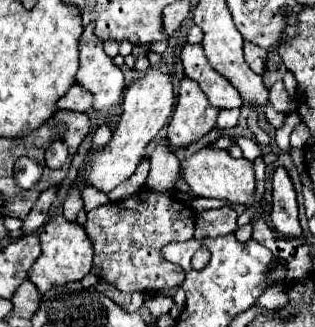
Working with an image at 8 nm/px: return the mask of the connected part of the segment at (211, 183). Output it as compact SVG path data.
M212 146L202 148L200 152L192 154L188 160L182 162L182 170L184 170L184 180L190 186L190 190L194 192L194 196L200 198L220 198L220 200L228 200L230 204L244 204L244 206L254 206L256 212L252 216L252 222L258 218L266 216L264 210L264 200L258 198L256 194L256 176L254 176L254 166L250 160L246 158L232 158L226 150L216 150Z

